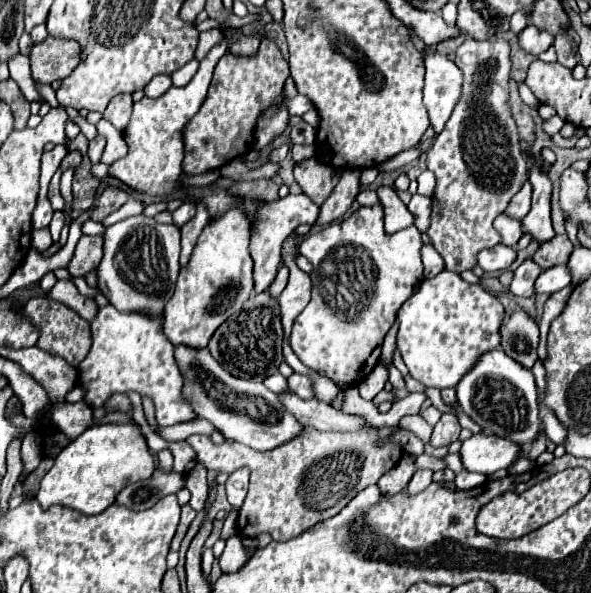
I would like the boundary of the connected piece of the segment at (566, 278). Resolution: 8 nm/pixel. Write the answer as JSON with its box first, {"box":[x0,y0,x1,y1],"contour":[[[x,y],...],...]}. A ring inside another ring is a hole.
{"box":[535,265,571,295],"contour":[[[555,265],[551,269],[545,269],[539,275],[539,279],[535,283],[535,291],[551,295],[551,293],[555,293],[555,291],[567,287],[567,285],[571,285],[571,271],[569,271],[569,267],[567,265]]]}

